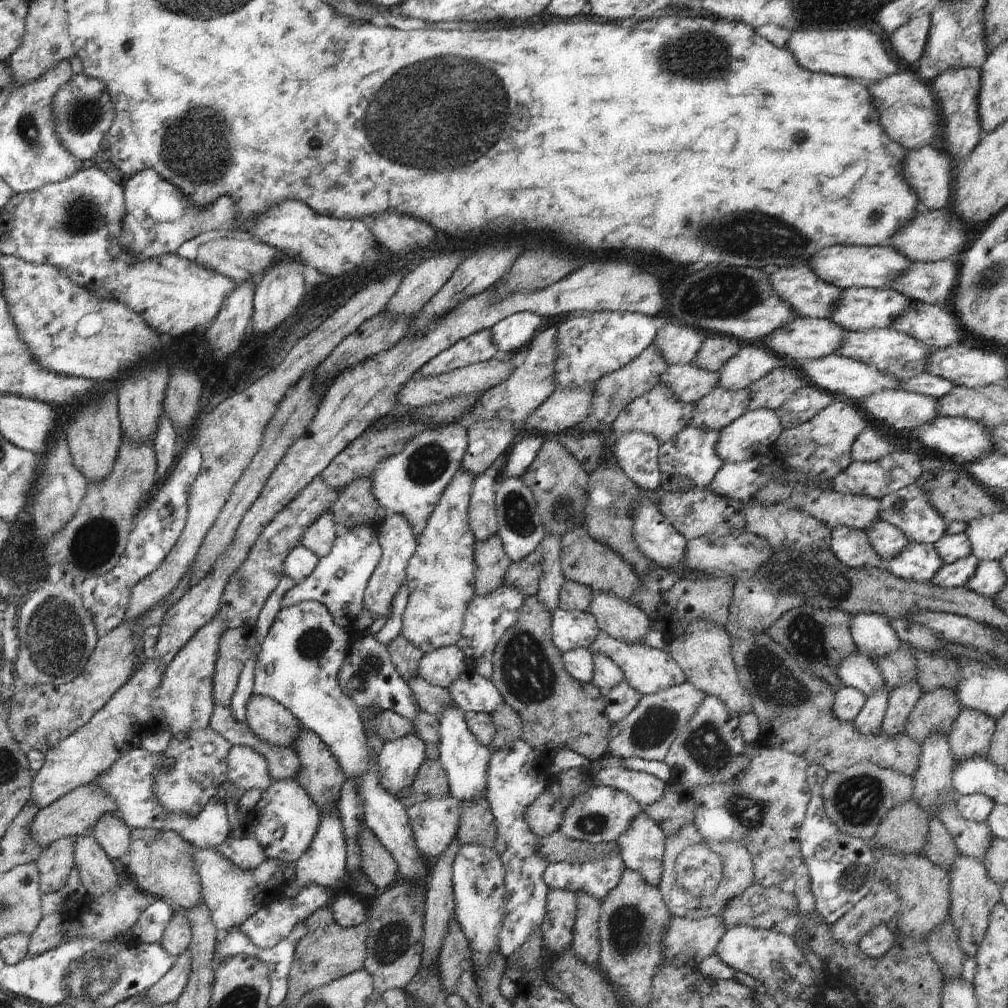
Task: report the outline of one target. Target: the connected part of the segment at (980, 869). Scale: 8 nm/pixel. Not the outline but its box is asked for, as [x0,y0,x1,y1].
[948,854,1001,959]

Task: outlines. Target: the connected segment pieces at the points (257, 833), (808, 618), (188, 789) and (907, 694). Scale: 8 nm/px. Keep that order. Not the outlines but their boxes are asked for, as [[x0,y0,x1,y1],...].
[[246,779,321,863],[764,605,858,690],[153,727,232,816],[880,682,923,738]]

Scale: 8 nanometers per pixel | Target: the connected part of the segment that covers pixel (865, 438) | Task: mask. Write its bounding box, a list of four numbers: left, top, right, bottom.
[851,425,901,463]

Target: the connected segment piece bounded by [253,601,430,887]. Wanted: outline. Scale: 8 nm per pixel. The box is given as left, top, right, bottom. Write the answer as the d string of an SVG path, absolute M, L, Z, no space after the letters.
M304 601L288 608L282 607L276 614L256 658L253 694L273 698L285 706L304 729L315 732L322 739L322 742L336 757L345 778L350 779L357 786L359 801L362 801L365 814L364 824L381 840L381 843L394 857L398 865L399 879L425 887L430 861L423 858L423 854L416 848L407 807L381 785L377 759L367 745L367 738L363 733L360 710L357 704L340 690L337 681L338 671L349 651L350 636L348 632L334 624L328 609L319 602Z

